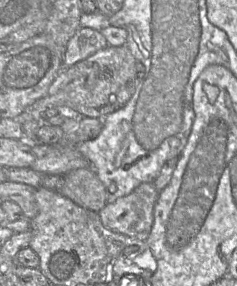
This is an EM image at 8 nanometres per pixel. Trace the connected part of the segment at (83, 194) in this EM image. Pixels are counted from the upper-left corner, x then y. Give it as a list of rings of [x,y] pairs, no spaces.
[[[91,166],[71,170],[64,175],[64,179],[59,192],[77,205],[98,213],[108,203],[107,189]]]

